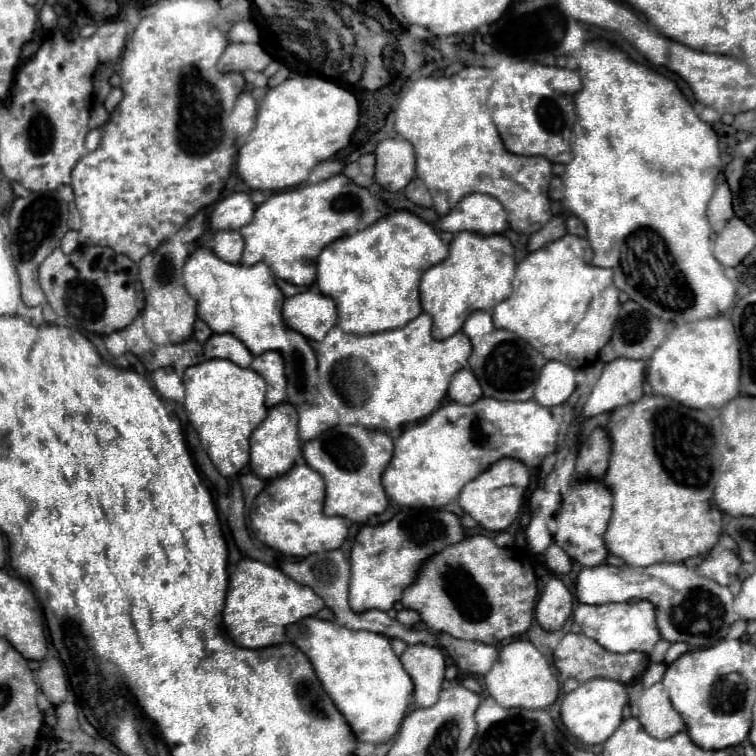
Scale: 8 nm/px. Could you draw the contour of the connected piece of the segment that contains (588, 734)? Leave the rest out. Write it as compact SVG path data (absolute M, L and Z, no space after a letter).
M593 678L587 684L575 688L563 696L561 702L561 720L565 728L579 738L583 744L601 744L605 742L621 724L623 708L629 704L629 688L617 680Z

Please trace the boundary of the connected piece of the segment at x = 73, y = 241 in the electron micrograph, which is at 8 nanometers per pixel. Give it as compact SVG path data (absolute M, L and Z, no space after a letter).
M69 230L69 232L63 236L63 240L61 240L61 246L59 246L59 248L61 248L65 254L71 254L77 246L79 246L77 232L75 232L75 230Z

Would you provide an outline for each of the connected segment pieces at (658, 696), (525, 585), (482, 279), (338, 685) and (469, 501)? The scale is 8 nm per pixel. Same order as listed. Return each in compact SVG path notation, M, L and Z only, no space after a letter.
M653 684L639 698L639 722L653 738L669 738L685 730L685 722L671 706L663 684Z
M469 536L431 556L423 564L417 582L405 588L401 602L405 608L417 610L423 622L437 632L461 640L501 644L531 628L537 602L537 576L531 566L511 558L493 540Z
M457 232L455 238L449 244L449 256L447 260L431 266L423 278L421 278L421 286L419 286L419 294L421 294L421 306L423 310L433 318L433 336L437 340L449 338L455 332L461 330L463 322L467 320L467 316L475 310L493 310L495 304L499 304L499 300L505 300L507 296L511 296L511 280L515 274L515 248L513 244L503 236L503 234L477 234L477 232Z
M315 616L291 624L287 628L287 636L307 654L317 678L353 728L359 742L383 744L397 734L409 710L415 684L405 672L399 656L393 652L387 636L365 630L349 630Z
M501 458L495 464L491 464L485 472L481 472L477 478L467 482L463 486L457 502L471 518L475 518L479 522L481 528L501 532L509 524L513 524L513 520L517 518L527 486L529 486L527 466L515 458Z

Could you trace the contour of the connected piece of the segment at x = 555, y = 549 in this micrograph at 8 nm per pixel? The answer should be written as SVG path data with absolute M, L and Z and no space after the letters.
M551 544L545 550L545 562L547 562L547 568L555 574L569 574L571 572L571 558L557 544Z

